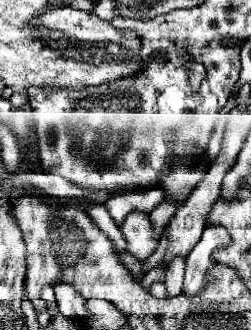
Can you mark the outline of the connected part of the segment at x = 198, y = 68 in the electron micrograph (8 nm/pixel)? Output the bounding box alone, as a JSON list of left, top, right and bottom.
[188,63,206,89]

